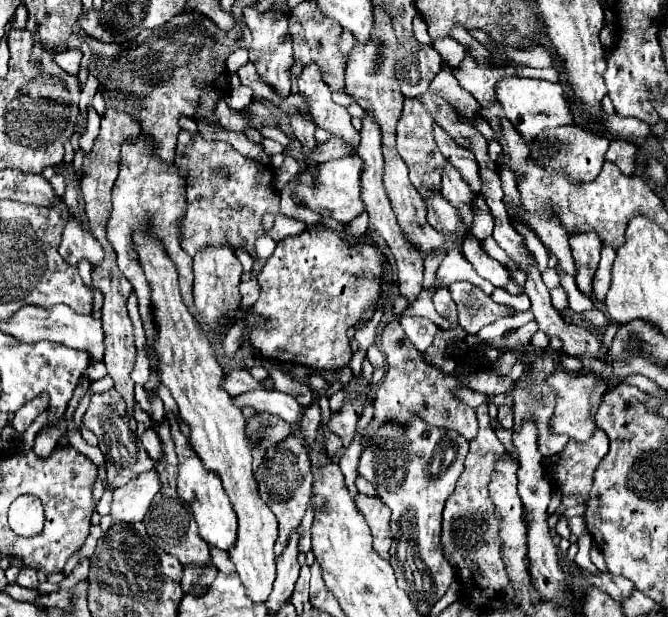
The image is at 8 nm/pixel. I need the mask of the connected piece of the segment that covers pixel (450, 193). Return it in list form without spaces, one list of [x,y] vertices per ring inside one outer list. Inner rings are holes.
[[[445,161],[445,167],[443,167],[441,187],[443,187],[441,191],[445,193],[445,197],[459,209],[463,223],[467,227],[471,227],[471,201],[473,201],[475,193],[471,193],[471,189],[467,189],[467,183],[461,179],[459,169],[455,169],[449,161]]]

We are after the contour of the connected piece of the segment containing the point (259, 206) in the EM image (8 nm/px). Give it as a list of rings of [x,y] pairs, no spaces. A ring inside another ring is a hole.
[[[181,131],[175,161],[179,171],[185,171],[187,177],[187,213],[183,219],[183,243],[181,247],[195,255],[205,247],[229,245],[231,249],[245,249],[249,255],[255,251],[255,241],[261,235],[269,235],[273,241],[279,241],[289,235],[303,233],[305,223],[285,217],[279,209],[281,195],[273,187],[275,177],[269,165],[263,165],[257,159],[243,157],[225,141],[207,143],[199,135]],[[227,167],[229,175],[221,175],[219,169]],[[271,213],[275,217],[269,231],[263,229],[263,215]]]

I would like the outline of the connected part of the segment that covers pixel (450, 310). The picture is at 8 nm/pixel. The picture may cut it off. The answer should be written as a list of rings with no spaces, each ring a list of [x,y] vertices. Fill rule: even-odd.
[[[443,287],[435,293],[433,303],[435,303],[435,309],[439,315],[445,315],[451,323],[457,323],[457,307],[455,307],[455,301],[451,299],[447,287]]]

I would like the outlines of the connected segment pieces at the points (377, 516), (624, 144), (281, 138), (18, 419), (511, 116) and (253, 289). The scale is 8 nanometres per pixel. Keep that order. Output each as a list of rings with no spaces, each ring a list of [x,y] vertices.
[[[359,493],[355,497],[355,505],[359,513],[365,517],[371,535],[373,535],[373,549],[383,557],[389,559],[389,545],[391,545],[391,531],[389,531],[389,509],[377,499]]]
[[[613,139],[605,159],[613,161],[623,173],[633,173],[635,171],[635,155],[637,155],[637,147],[633,141]]]
[[[263,127],[263,129],[259,129],[265,137],[269,137],[269,139],[273,139],[273,141],[279,141],[283,147],[287,147],[289,145],[289,137],[281,131],[281,129],[277,129],[277,127]]]
[[[41,393],[41,395],[35,397],[33,401],[25,403],[25,405],[15,413],[15,417],[13,417],[13,427],[15,427],[19,433],[23,433],[23,431],[31,425],[31,421],[33,421],[43,409],[47,409],[47,399],[49,399],[49,395],[47,395],[47,393]]]
[[[511,77],[511,81],[499,81],[497,93],[499,93],[499,101],[503,105],[505,117],[515,125],[515,129],[525,139],[535,139],[545,127],[561,127],[561,125],[575,123],[573,101],[563,93],[561,83]]]
[[[239,283],[239,293],[243,295],[243,309],[251,309],[253,303],[259,299],[259,283]]]

